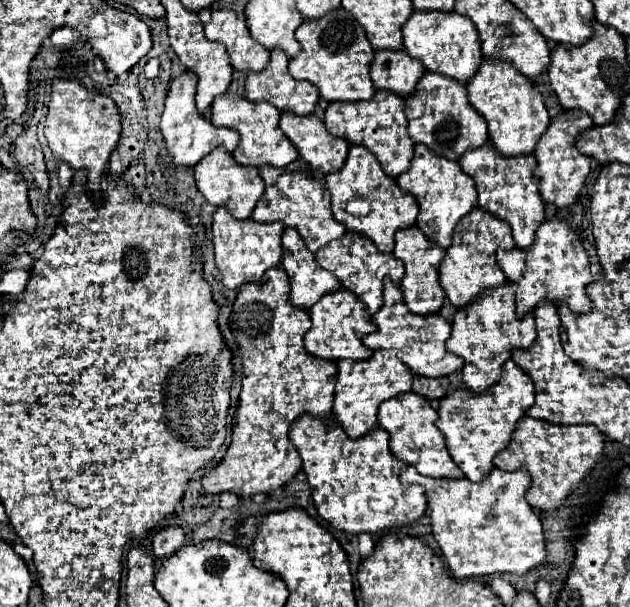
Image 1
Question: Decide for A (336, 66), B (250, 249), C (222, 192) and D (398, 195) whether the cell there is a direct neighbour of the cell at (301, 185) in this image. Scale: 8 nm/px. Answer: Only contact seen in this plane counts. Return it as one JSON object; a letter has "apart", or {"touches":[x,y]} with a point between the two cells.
{"A":"apart","B":{"touches":[269,222]},"C":{"touches":[262,193]},"D":{"touches":[331,206]}}

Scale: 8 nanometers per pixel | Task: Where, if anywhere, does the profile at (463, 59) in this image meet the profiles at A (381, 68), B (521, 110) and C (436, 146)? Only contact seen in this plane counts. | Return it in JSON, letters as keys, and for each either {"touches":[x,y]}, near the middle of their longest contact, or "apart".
{"A":{"touches":[415,58]},"B":{"touches":[476,71]},"C":{"touches":[446,76]}}

